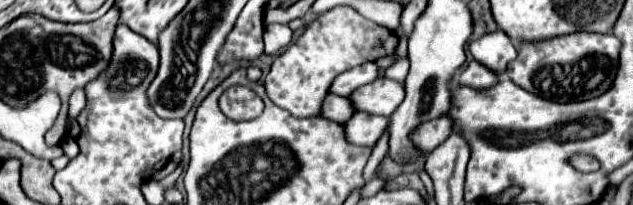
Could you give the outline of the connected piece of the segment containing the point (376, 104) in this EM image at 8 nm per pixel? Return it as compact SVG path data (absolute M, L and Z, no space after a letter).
M379 77L373 83L359 87L349 99L353 101L357 111L389 117L397 109L397 105L401 105L403 97L405 97L405 91L399 81Z

